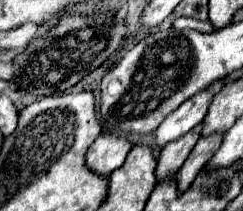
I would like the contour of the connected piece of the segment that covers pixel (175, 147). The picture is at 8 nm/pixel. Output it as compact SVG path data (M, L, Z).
M194 126L194 130L190 130L188 134L184 134L182 138L178 138L178 142L170 142L170 146L166 146L160 152L158 158L158 166L156 166L156 180L168 180L170 176L176 176L176 172L182 168L184 160L188 158L192 146L198 142L200 138L200 130L202 126Z

